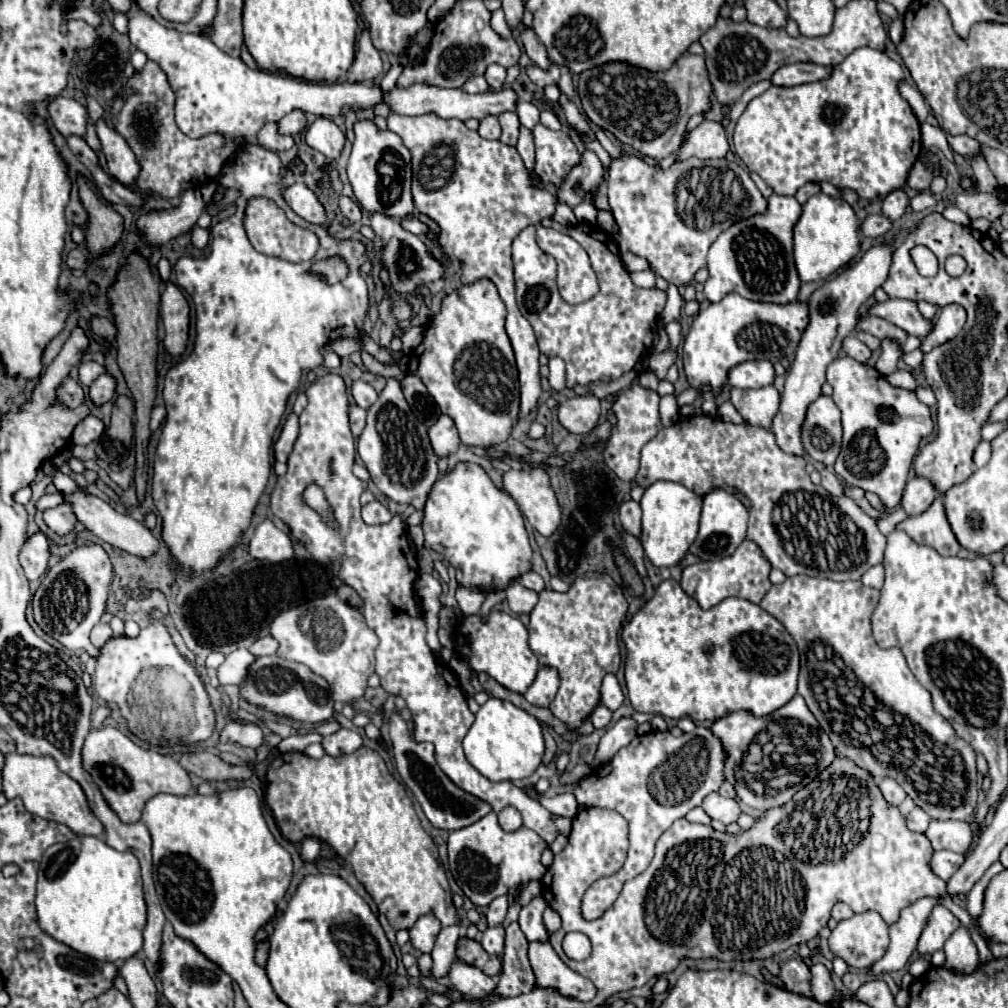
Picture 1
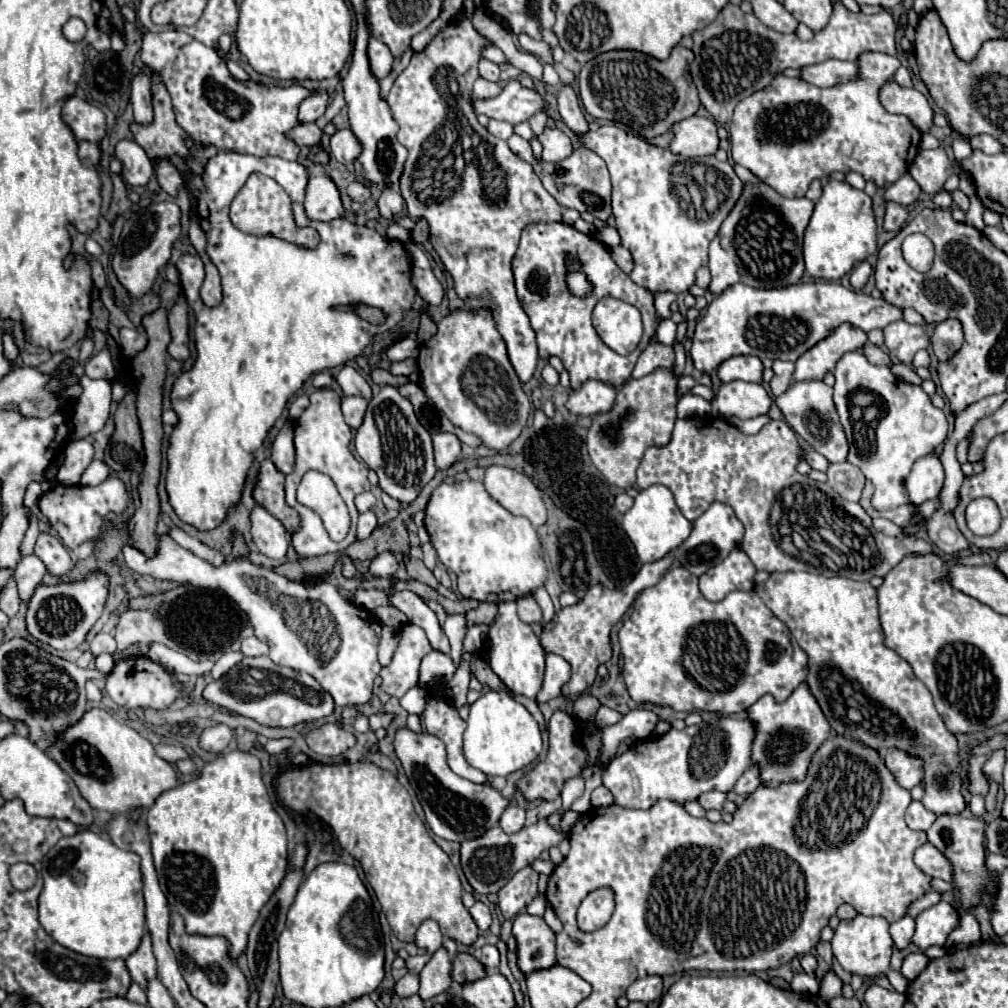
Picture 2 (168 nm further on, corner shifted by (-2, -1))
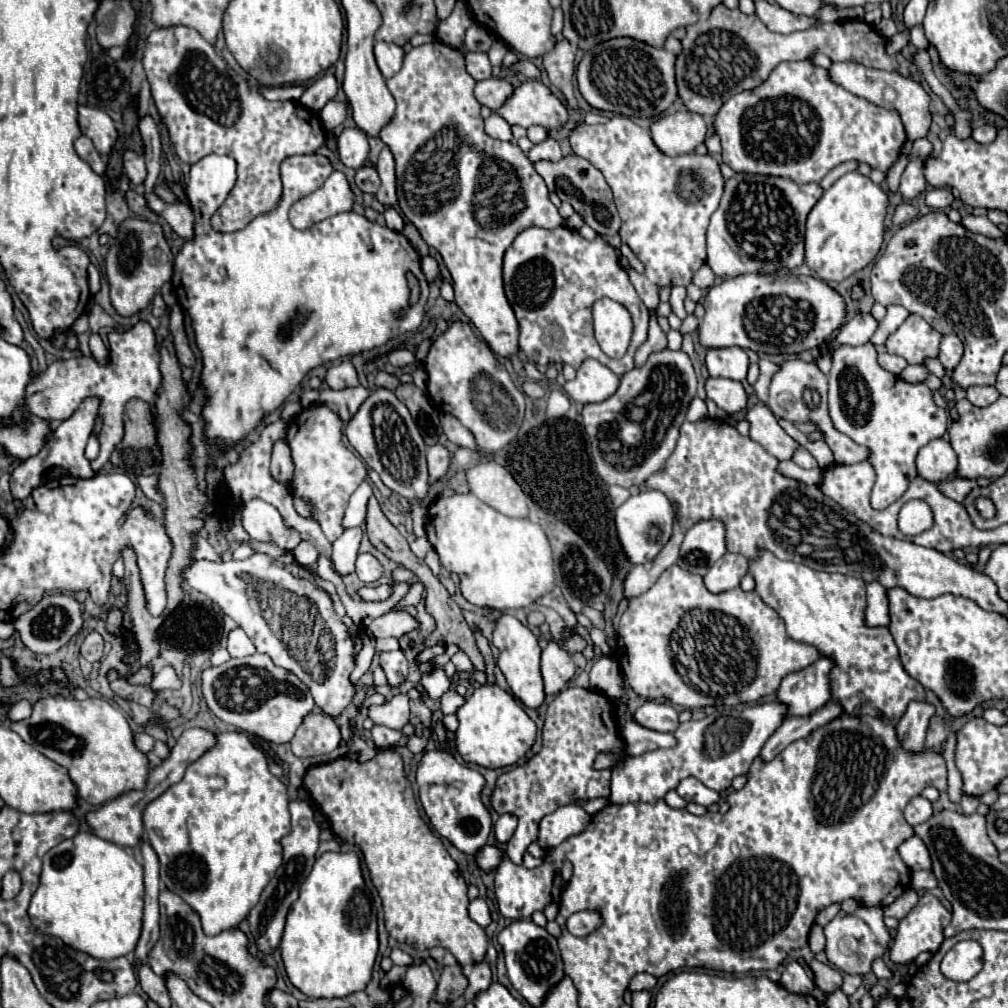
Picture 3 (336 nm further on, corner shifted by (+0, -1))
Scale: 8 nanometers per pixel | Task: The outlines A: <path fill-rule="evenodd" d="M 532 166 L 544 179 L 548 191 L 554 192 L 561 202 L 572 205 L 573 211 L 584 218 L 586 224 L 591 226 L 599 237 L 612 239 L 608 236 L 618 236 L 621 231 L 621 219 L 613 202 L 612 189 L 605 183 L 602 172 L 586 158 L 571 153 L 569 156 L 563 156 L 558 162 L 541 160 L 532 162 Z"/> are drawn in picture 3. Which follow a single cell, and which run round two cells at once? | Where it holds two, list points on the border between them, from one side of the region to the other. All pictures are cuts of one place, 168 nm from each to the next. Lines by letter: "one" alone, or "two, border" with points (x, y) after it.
A: one

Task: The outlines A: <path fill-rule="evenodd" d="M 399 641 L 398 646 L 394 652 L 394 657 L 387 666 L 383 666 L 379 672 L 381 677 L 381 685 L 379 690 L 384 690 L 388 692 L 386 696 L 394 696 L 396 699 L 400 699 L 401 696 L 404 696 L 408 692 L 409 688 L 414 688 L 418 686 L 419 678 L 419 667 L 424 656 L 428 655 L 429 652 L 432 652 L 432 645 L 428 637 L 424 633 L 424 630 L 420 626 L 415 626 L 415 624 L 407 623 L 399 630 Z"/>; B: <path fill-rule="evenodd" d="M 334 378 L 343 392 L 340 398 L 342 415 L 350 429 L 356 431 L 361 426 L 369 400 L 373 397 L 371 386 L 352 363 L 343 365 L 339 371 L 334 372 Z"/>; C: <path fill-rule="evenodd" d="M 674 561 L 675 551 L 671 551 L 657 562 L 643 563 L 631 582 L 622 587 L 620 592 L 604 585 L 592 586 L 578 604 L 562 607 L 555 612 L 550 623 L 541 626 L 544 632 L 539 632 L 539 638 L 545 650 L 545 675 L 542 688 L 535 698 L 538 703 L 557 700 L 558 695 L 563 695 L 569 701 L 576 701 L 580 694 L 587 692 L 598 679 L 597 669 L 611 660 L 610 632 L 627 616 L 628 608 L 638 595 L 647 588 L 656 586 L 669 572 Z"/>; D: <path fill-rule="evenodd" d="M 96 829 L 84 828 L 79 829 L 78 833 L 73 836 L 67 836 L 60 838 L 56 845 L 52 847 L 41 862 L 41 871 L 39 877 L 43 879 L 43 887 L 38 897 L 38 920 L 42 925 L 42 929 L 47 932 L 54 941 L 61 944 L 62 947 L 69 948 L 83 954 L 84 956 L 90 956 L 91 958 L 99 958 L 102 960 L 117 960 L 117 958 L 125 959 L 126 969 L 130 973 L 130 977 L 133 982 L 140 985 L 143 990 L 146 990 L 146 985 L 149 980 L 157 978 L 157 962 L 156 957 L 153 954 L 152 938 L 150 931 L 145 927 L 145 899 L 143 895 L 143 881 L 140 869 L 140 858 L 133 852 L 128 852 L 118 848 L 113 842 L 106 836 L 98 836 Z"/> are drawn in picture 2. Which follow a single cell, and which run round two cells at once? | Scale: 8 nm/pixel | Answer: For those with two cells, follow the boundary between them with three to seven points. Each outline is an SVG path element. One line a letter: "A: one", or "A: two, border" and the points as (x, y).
A: one
B: two, border (343, 395), (362, 395), (368, 400)
C: two, border (545, 652), (552, 651), (557, 653), (570, 667), (571, 675), (560, 690), (561, 694)
D: two, border (146, 928), (140, 938), (140, 943), (132, 953), (124, 958)

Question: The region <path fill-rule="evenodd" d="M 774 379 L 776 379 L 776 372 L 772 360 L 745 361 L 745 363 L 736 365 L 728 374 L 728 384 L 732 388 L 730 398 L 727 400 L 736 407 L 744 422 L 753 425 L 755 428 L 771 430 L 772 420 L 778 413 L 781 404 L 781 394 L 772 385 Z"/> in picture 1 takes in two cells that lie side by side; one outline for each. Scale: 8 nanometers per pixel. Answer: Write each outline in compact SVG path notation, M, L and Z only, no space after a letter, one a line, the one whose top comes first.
M772 360L745 361L736 365L728 374L728 384L732 388L760 389L772 385L776 372Z
M774 385L746 390L731 388L727 400L736 407L744 422L755 428L771 430L772 420L781 404L781 394Z

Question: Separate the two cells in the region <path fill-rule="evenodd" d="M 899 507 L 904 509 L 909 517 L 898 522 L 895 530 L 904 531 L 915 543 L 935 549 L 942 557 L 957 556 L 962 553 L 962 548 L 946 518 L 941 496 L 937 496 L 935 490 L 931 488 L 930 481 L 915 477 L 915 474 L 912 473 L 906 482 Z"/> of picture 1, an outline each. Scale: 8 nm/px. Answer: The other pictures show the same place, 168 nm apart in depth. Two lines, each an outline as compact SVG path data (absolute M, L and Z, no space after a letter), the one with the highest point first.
M912 473L906 482L899 507L909 516L922 515L936 500L936 496L937 493L931 488L930 481L915 477Z
M936 496L936 500L922 515L909 516L898 522L895 530L904 531L915 543L935 549L942 557L962 553L962 548L946 518L941 496Z

